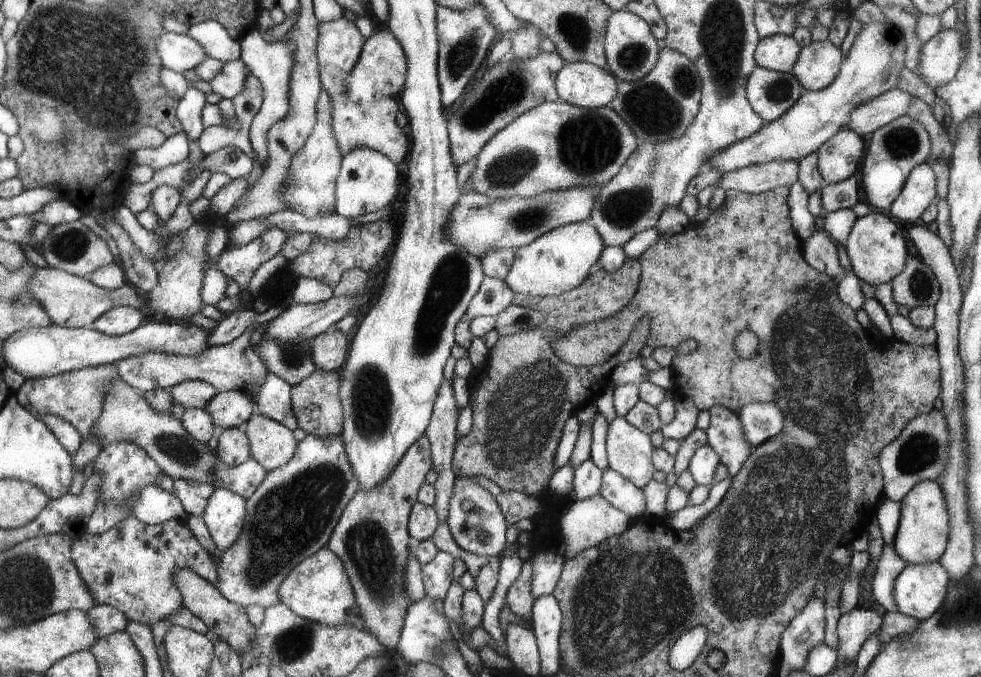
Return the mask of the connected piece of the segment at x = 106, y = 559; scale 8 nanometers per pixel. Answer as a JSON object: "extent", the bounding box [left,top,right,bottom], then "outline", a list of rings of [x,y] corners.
{"extent":[73,516,218,628],"outline":[[[132,516],[103,535],[86,533],[74,544],[73,555],[100,605],[115,606],[125,612],[131,622],[150,628],[186,608],[184,597],[173,579],[178,569],[192,569],[216,588],[218,584],[217,566],[209,552],[189,525],[181,520],[149,525]]]}

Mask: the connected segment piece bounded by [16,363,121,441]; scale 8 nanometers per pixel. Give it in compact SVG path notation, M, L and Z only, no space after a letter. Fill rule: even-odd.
M108 363L99 367L70 371L55 377L27 379L16 394L21 403L35 415L58 415L74 423L88 441L92 427L105 411L108 388L120 379L120 376L118 365Z

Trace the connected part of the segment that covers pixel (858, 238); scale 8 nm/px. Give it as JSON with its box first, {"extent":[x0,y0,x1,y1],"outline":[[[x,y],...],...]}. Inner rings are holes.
{"extent":[845,210,908,285],"outline":[[[872,210],[869,215],[857,217],[848,238],[846,238],[845,250],[849,256],[853,273],[864,282],[873,285],[890,283],[905,270],[906,256],[908,256],[908,244],[902,228],[892,222],[882,211]]]}

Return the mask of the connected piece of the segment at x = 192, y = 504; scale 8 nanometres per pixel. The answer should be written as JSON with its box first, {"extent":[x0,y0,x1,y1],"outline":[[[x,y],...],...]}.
{"extent":[174,479,216,518],"outline":[[[175,479],[174,494],[180,498],[186,512],[192,516],[203,518],[211,494],[216,490],[212,483],[198,483],[186,479]]]}

